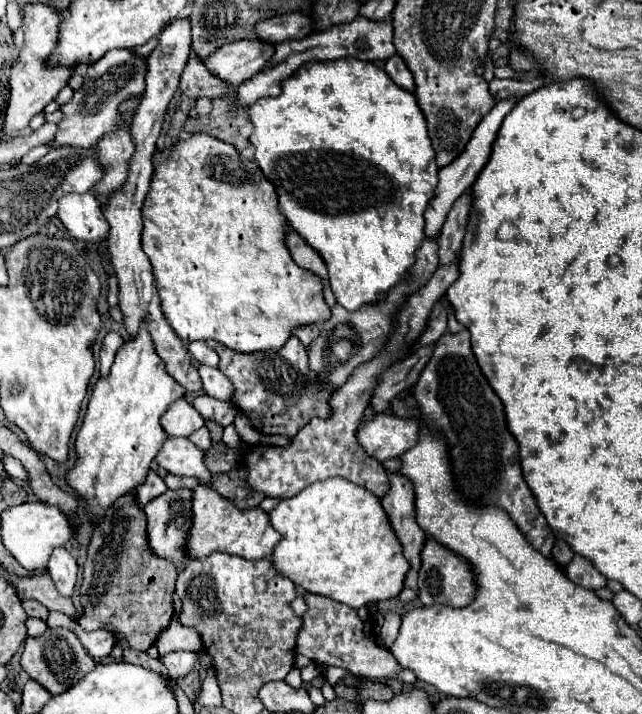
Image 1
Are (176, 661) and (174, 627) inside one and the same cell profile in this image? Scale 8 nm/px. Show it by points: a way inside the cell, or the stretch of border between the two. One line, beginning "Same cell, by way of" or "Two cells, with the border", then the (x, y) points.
Two cells, with the border (160, 655), (167, 655), (171, 652), (176, 651), (200, 652), (204, 649)

